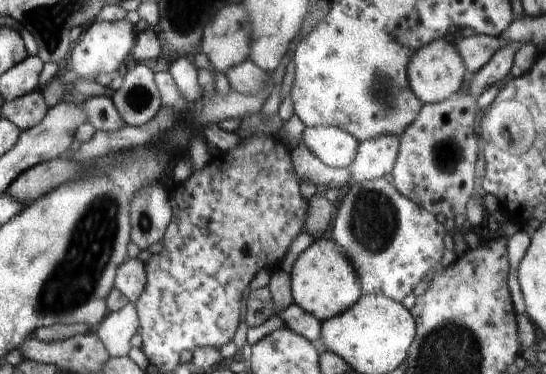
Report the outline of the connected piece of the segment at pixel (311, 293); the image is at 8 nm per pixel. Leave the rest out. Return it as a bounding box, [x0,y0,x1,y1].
[293,238,365,322]

